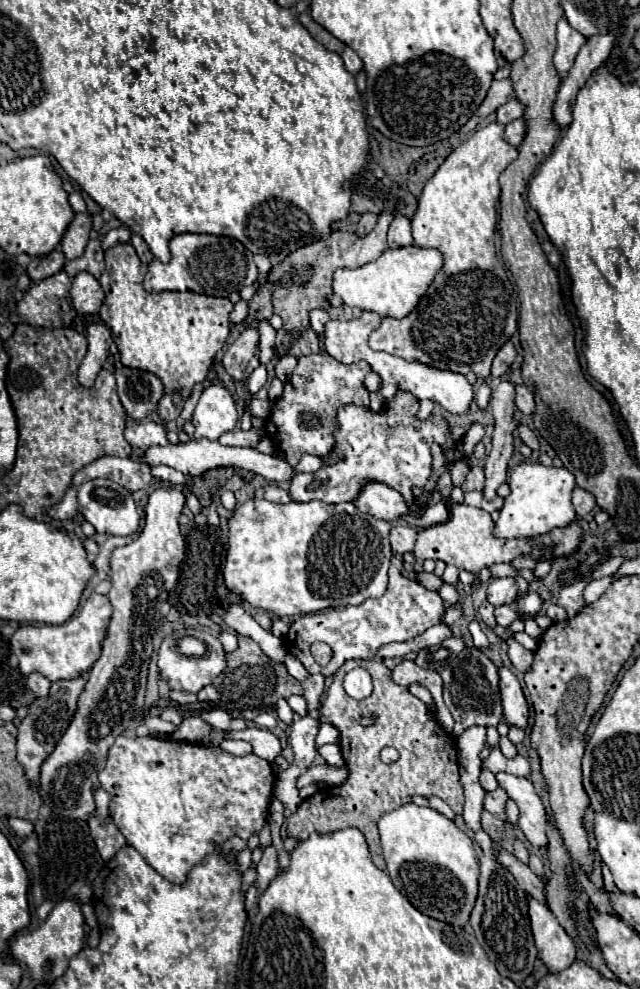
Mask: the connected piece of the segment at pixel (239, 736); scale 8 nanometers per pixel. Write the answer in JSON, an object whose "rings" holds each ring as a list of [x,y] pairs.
{"rings":[[[247,728],[247,730],[241,730],[241,732],[225,732],[227,738],[235,738],[235,740],[247,740],[251,742],[253,746],[253,752],[267,760],[267,762],[273,762],[279,754],[281,754],[281,744],[279,744],[279,738],[275,734],[271,734],[269,730],[261,730],[261,728]]]}

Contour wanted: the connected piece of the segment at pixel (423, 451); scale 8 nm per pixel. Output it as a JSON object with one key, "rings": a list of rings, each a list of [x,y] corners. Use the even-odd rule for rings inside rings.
{"rings":[[[397,390],[395,398],[379,412],[373,412],[369,406],[341,404],[335,416],[337,432],[333,434],[335,446],[331,452],[343,458],[329,466],[321,466],[317,472],[295,474],[289,488],[291,498],[295,502],[353,502],[367,482],[381,482],[397,490],[409,504],[413,504],[415,496],[411,494],[411,486],[423,488],[431,476],[431,446],[439,444],[445,448],[451,440],[451,426],[445,418],[431,414],[427,420],[419,420],[417,410],[419,400],[405,390]]]}

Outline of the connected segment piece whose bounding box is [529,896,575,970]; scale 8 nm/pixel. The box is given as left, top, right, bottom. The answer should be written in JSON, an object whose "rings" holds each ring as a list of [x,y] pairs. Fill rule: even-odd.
{"rings":[[[529,896],[529,918],[539,958],[549,970],[563,970],[575,960],[575,944],[551,910]]]}

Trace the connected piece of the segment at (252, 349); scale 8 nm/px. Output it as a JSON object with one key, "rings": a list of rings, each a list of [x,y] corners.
{"rings":[[[245,328],[239,338],[227,346],[223,352],[223,366],[225,370],[235,378],[235,380],[247,380],[249,374],[249,364],[257,354],[257,344],[259,344],[259,334],[255,328]]]}

